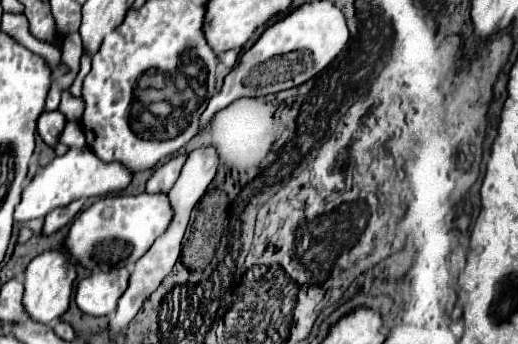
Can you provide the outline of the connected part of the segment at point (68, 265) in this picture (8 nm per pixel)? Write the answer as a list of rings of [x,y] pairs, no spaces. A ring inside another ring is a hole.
[[[53,248],[33,258],[25,272],[25,296],[23,296],[23,304],[27,308],[29,318],[49,324],[59,316],[63,316],[71,304],[75,280],[77,280],[77,264],[69,260],[69,256],[63,250]]]

